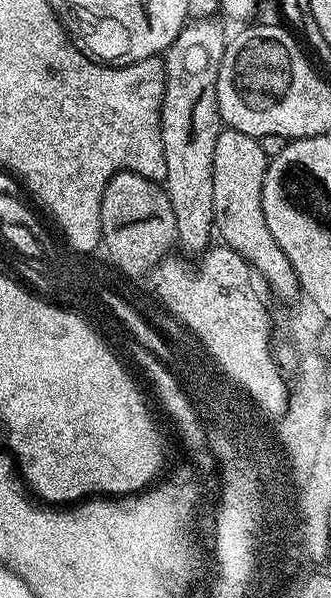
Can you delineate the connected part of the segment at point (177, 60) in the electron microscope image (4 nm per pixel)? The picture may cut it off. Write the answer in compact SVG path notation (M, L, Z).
M213 18L186 21L179 36L163 55L165 91L161 105L161 139L165 161L164 187L175 212L177 242L190 255L210 249L215 238L215 140L223 123L217 99L219 64L223 60L227 33Z

